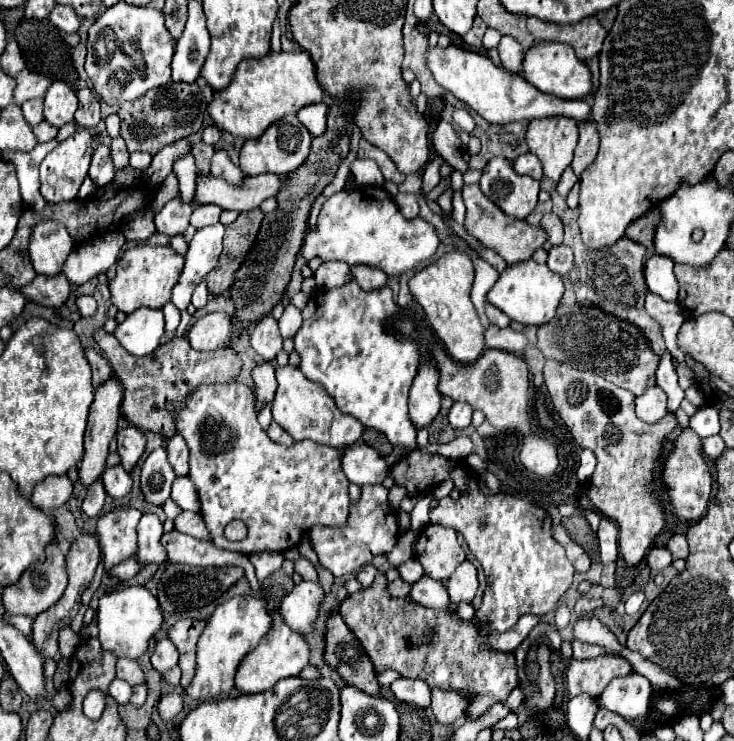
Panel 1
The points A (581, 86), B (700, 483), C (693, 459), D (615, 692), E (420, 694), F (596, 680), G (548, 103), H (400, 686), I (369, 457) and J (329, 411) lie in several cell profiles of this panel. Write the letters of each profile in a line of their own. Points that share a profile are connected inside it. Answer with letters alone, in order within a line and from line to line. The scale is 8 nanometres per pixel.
A
B C
D
E H
F
G
I
J

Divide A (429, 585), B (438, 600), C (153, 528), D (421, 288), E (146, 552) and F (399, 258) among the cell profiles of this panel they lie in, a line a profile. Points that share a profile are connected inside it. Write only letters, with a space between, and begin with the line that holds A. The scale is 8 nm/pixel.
A B
C E
D
F

